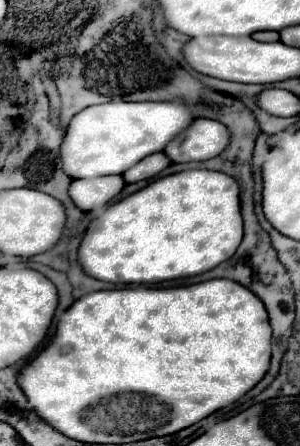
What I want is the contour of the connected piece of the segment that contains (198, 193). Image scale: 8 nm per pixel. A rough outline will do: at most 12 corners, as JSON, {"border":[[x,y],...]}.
{"border":[[185,170],[97,216],[85,274],[157,284],[243,240],[239,184]]}

